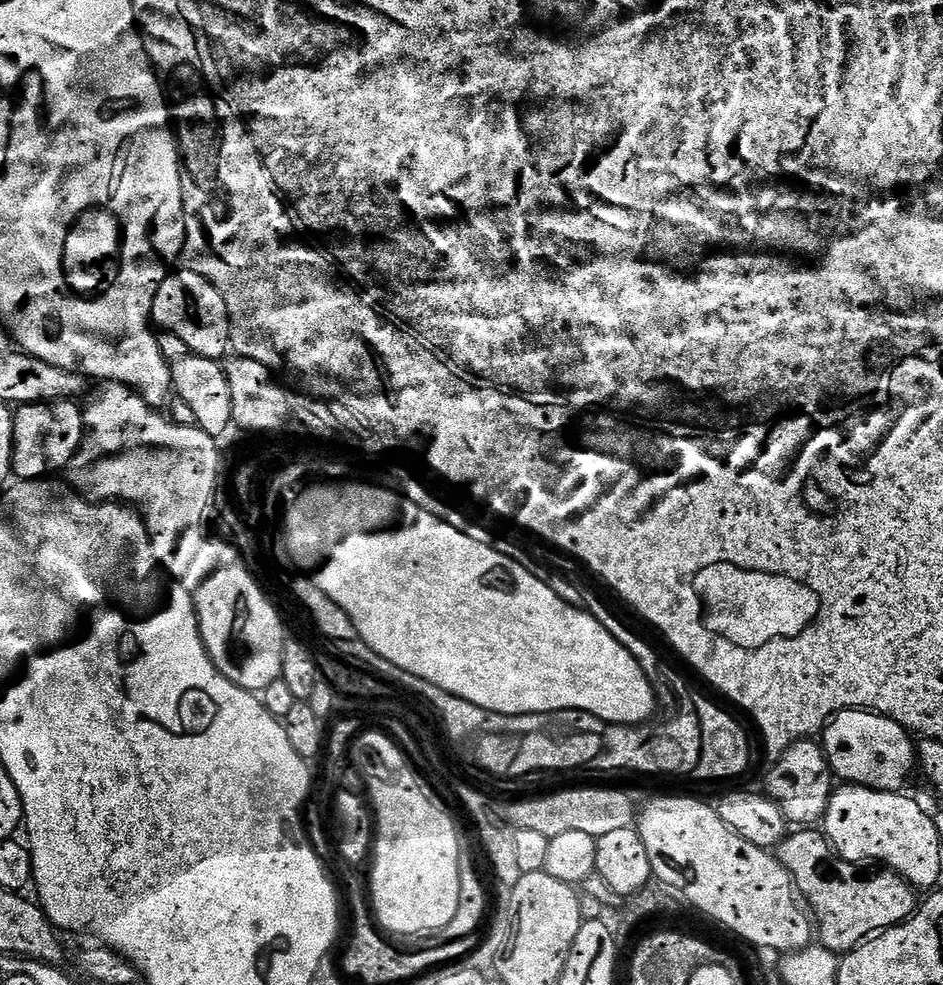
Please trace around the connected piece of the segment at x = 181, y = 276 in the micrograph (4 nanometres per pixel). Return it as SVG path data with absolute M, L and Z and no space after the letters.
M187 270L169 271L168 277L154 294L152 323L160 332L169 332L186 342L191 355L223 361L232 343L232 323L222 294L202 274Z

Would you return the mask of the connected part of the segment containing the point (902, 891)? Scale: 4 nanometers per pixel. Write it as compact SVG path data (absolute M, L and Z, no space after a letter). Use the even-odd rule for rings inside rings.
M796 830L784 837L778 848L778 859L781 866L792 876L797 893L803 903L810 909L814 917L814 932L818 937L818 944L835 954L847 954L854 948L859 948L869 938L886 932L897 924L904 923L911 916L915 916L918 907L917 889L913 888L904 877L891 870L876 870L867 872L867 867L854 864L851 860L844 860L837 856L827 836L816 830Z

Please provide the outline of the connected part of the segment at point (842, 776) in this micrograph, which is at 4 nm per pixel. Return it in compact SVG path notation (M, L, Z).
M847 708L828 721L822 733L824 756L833 777L844 784L873 788L879 792L903 793L918 768L918 748L908 729L879 712Z

